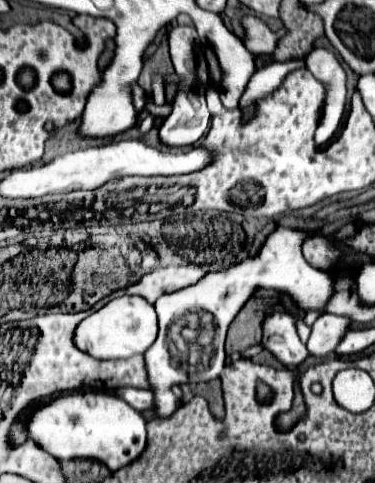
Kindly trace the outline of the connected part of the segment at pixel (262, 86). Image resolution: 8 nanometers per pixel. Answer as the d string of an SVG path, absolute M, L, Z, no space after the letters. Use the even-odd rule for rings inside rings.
M270 61L264 67L260 67L252 75L252 79L240 99L240 107L244 109L248 105L254 105L256 99L272 93L278 87L278 83L288 75L288 71L298 69L300 63L304 65L304 61Z

